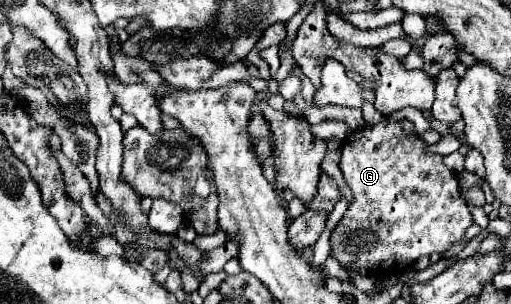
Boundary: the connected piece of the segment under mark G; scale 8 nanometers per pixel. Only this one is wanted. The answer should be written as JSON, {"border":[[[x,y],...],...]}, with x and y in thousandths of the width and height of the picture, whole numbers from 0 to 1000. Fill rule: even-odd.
{"border":[[[787,391],[751,398],[732,418],[708,418],[685,431],[669,477],[665,556],[681,615],[693,635],[693,661],[681,674],[673,714],[646,766],[650,845],[665,859],[673,885],[705,891],[791,891],[806,878],[826,839],[869,832],[885,799],[900,793],[908,760],[928,734],[912,661],[900,641],[896,576],[869,543],[865,510],[841,510],[838,470],[810,438],[791,431]]]}

